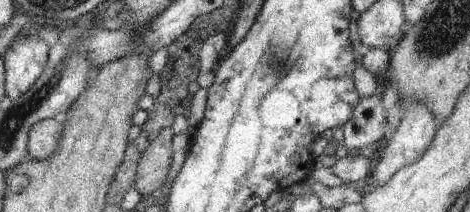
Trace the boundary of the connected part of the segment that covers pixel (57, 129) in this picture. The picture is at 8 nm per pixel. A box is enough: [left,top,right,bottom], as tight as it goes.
[27,119,64,161]

